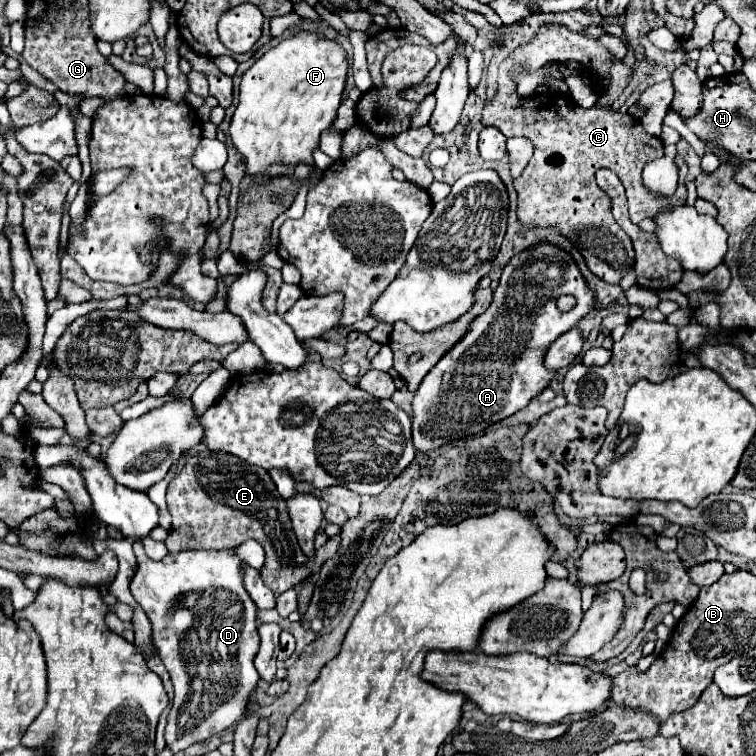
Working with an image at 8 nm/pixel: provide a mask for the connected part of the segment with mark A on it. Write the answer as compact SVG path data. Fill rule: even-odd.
M538 241L530 249L516 253L502 269L502 277L498 281L498 287L494 289L494 299L490 307L470 323L466 335L422 379L422 385L418 387L412 401L414 447L418 451L436 449L448 441L476 435L486 427L524 409L534 397L538 397L554 381L556 373L544 365L548 347L562 333L576 327L576 323L594 309L594 303L596 303L596 293L588 287L588 281L582 277L570 253L566 253L558 245L548 241ZM560 295L576 297L578 303L570 313L558 311L556 301Z

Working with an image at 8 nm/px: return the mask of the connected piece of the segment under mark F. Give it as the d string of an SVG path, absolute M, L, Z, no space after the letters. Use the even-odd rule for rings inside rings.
M296 33L284 39L280 45L268 49L244 75L240 83L240 101L230 119L228 135L234 149L242 155L246 175L266 173L270 165L310 165L314 167L312 153L320 145L320 135L334 125L342 91L348 75L348 55L336 43L314 33Z

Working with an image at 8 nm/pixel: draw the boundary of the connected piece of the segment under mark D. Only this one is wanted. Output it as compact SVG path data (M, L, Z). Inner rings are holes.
M134 543L134 553L138 569L130 581L130 591L154 627L152 641L158 647L158 655L164 667L168 669L174 685L174 701L168 715L168 727L164 737L172 753L178 753L190 747L192 743L222 733L224 729L236 725L240 719L246 717L250 697L260 681L260 675L254 667L254 655L258 651L260 641L256 631L258 609L244 591L240 575L242 561L234 555L232 549L180 551L168 553L164 559L154 561L146 557L142 543Z

